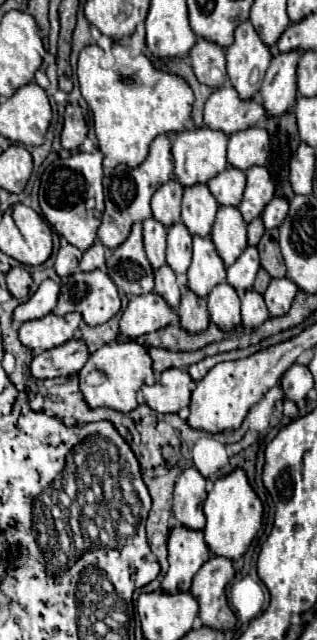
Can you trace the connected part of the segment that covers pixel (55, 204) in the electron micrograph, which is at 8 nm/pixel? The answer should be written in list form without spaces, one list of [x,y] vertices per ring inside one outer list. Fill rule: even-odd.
[[[72,152],[68,158],[54,160],[40,178],[40,208],[48,224],[64,236],[70,244],[80,250],[86,250],[94,244],[100,218],[104,212],[104,194],[102,194],[102,152]]]

